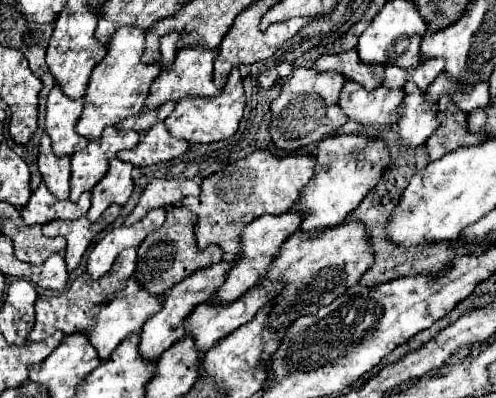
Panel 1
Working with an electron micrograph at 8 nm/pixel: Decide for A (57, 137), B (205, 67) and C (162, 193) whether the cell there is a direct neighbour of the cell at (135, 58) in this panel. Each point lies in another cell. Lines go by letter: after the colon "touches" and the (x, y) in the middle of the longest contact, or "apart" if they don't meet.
A: touches (79, 119)
B: touches (157, 77)
C: apart

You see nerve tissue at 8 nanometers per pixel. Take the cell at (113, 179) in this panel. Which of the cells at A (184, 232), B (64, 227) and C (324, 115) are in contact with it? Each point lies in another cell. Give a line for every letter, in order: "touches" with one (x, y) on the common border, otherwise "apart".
A: apart
B: touches (102, 212)
C: apart

